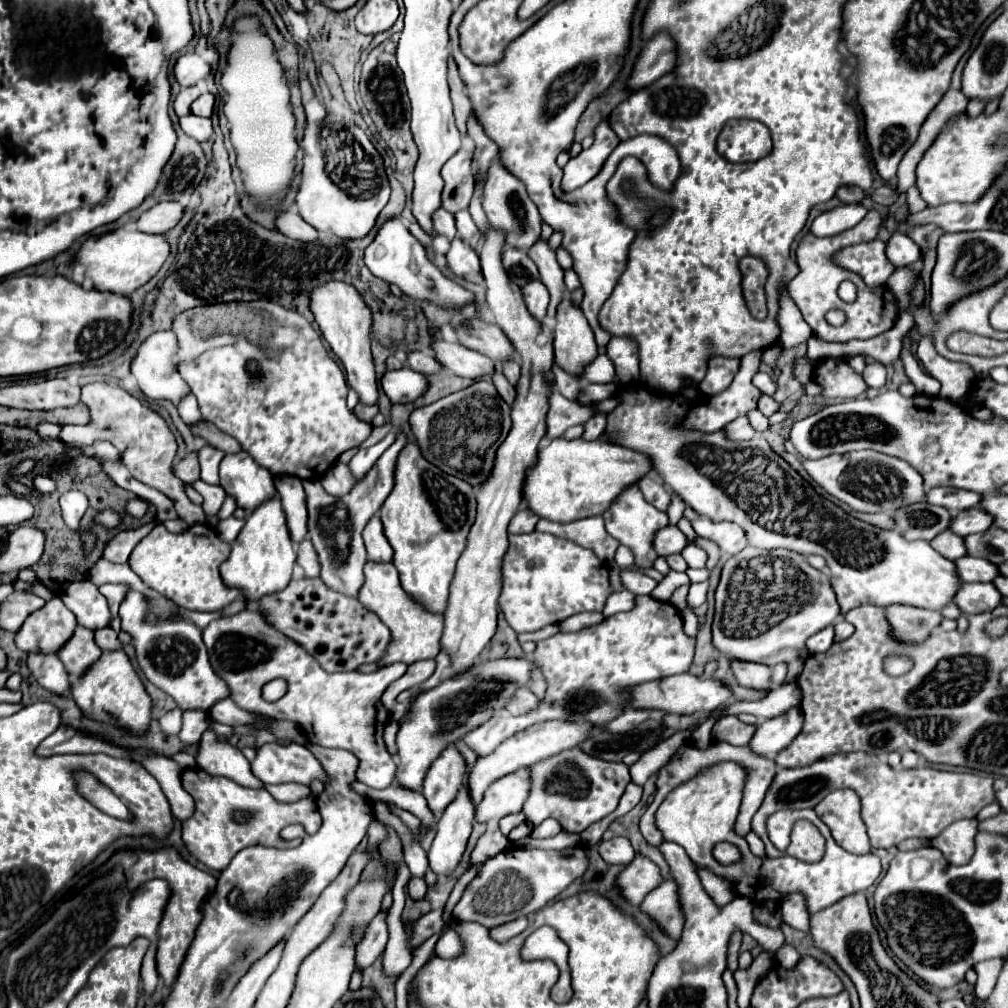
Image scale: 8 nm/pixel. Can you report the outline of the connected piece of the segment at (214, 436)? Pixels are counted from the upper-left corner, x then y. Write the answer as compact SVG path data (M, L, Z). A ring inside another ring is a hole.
M206 422L206 428L192 428L192 432L202 436L204 440L208 440L210 446L222 450L224 454L238 454L238 452L242 452L242 446L238 444L238 440L234 440L232 436L220 432L218 428L214 428L214 424Z

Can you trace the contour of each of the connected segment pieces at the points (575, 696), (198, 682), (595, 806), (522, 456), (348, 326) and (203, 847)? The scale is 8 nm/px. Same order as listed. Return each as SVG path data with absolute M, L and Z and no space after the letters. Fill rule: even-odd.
M636 596L634 608L628 612L618 612L610 618L604 618L600 624L582 628L578 632L558 632L546 640L540 640L536 644L532 660L542 670L548 684L544 700L540 700L536 708L528 710L522 716L508 716L506 720L500 720L498 714L492 716L484 724L480 724L474 732L466 734L464 742L470 748L474 748L478 756L486 756L494 752L494 748L502 744L506 738L514 736L524 728L530 728L532 724L540 724L546 720L564 720L578 724L588 722L592 724L594 730L606 730L606 726L628 708L626 704L630 700L630 690L634 686L688 672L694 658L694 650L696 650L696 640L684 632L682 614L674 604L654 600L652 596Z
M134 590L126 592L120 604L122 630L126 630L134 638L138 666L144 672L144 676L154 686L158 686L168 696L172 696L176 704L182 708L182 712L202 710L208 714L214 704L218 704L224 698L230 698L228 684L220 676L216 676L216 672L208 662L206 646L202 642L202 632L194 628L194 624L184 620L170 620L170 624L150 626L144 622L146 608L148 606L142 594Z
M570 748L558 756L550 756L530 766L532 772L532 790L524 802L526 820L538 826L546 818L556 818L564 830L580 834L590 824L606 818L618 808L620 796L624 794L626 784L630 782L628 766L624 762L604 762ZM550 784L556 784L558 790L548 790Z
M488 230L488 236L482 246L480 264L482 274L488 286L486 302L494 314L494 322L502 328L502 332L514 344L520 362L522 362L522 384L518 384L516 402L512 408L512 428L506 440L500 444L494 460L494 468L486 482L476 488L478 514L476 522L470 528L466 550L462 552L454 580L450 584L450 600L444 614L444 634L440 638L442 652L450 656L452 676L462 674L474 666L476 656L484 650L490 638L496 632L496 616L498 616L498 596L500 596L500 562L508 548L506 526L514 512L522 504L522 482L526 470L536 462L538 442L546 434L546 396L550 394L548 380L552 380L550 366L554 362L552 354L552 330L546 324L534 322L522 304L522 294L516 284L510 284L502 268L502 232Z
M330 282L314 290L310 308L332 352L344 364L348 386L356 390L360 404L366 406L378 404L378 384L376 384L376 374L374 374L374 364L370 354L370 310L362 302L362 296L358 296L358 292L350 288L350 284Z
M188 770L182 774L182 786L186 792L192 794L196 802L194 816L182 823L182 840L186 842L186 848L192 856L196 856L202 864L206 864L212 870L222 870L230 864L234 854L240 848L252 846L252 844L264 844L274 848L294 848L302 842L298 840L284 840L280 836L280 830L288 824L302 824L306 834L314 834L320 828L320 813L316 806L316 800L304 798L294 804L280 804L272 800L272 796L262 788L244 788L236 784L234 780L228 780L224 776L212 776L202 770ZM234 810L248 810L254 814L250 824L238 824L232 820Z

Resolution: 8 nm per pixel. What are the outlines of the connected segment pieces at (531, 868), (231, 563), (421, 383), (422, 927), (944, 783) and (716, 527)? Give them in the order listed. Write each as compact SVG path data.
M510 846L484 862L476 878L466 886L460 902L454 906L452 916L460 922L478 922L486 928L530 916L580 878L586 872L588 862L588 852L578 850L578 846L566 850Z
M274 496L260 508L256 508L238 538L232 542L230 556L220 564L220 576L228 588L236 588L242 592L242 598L250 604L256 604L262 596L284 590L290 582L292 566L296 562L296 552L292 540L288 536L286 518L280 506L280 498Z
M402 368L402 370L386 370L382 380L382 390L386 392L386 396L390 398L390 402L412 402L418 396L424 394L424 390L428 388L426 376L420 372L414 372L410 368Z
M444 908L434 910L434 912L422 916L422 918L414 924L414 928L412 928L412 932L414 932L412 946L420 946L420 944L422 944L424 940L428 940L430 936L442 932L444 924L446 924L446 922L444 922Z
M909 749L892 750L892 752L882 752L882 759L878 754L834 754L822 760L816 760L808 766L800 768L782 768L776 772L776 778L766 794L766 800L762 808L756 812L752 818L752 830L762 838L766 849L766 856L777 858L782 856L766 834L766 820L770 814L774 814L781 808L814 808L822 800L822 792L834 792L842 788L850 788L860 796L862 802L862 820L866 822L868 836L872 848L890 848L896 846L898 842L906 838L936 838L950 822L962 820L962 818L974 818L984 806L994 802L994 790L992 790L992 775L975 771L975 772L944 772L936 770L928 765L923 758L923 765L916 768L906 769L901 764L902 755L919 755Z
M699 515L699 518L692 522L692 528L698 536L704 536L720 546L721 558L722 554L730 558L750 545L744 530L732 522L712 522L708 517Z

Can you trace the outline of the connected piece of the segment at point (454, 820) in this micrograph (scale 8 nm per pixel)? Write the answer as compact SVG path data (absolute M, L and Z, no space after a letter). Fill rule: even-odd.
M462 788L456 800L446 806L440 816L436 824L436 838L428 852L428 866L438 878L448 878L458 866L472 832L472 820L474 806L470 804L470 796L466 796L466 788Z

